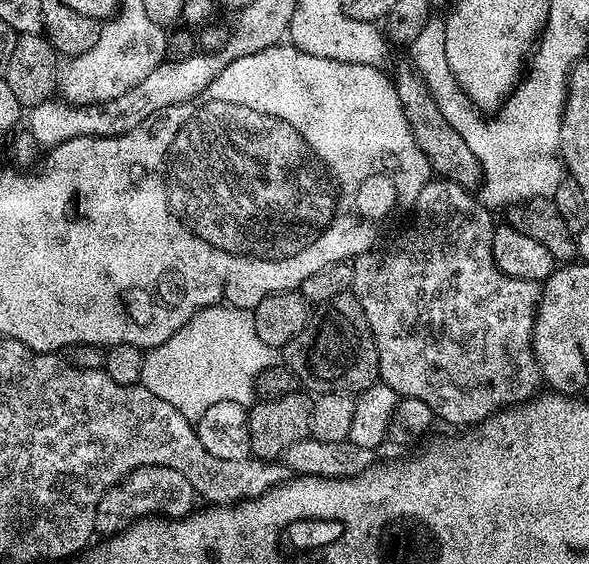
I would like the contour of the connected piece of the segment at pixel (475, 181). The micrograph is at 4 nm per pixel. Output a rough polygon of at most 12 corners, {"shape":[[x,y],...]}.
{"shape":[[416,69],[395,73],[403,115],[438,178],[473,191],[475,151]]}

